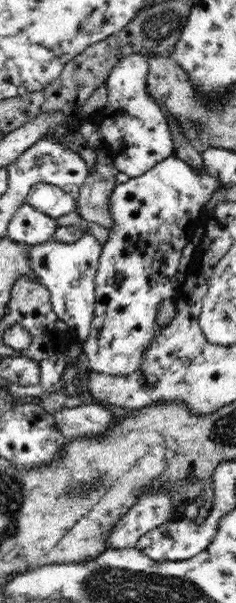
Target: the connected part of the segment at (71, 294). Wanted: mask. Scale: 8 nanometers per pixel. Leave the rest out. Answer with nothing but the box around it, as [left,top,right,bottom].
[30,233,103,341]

